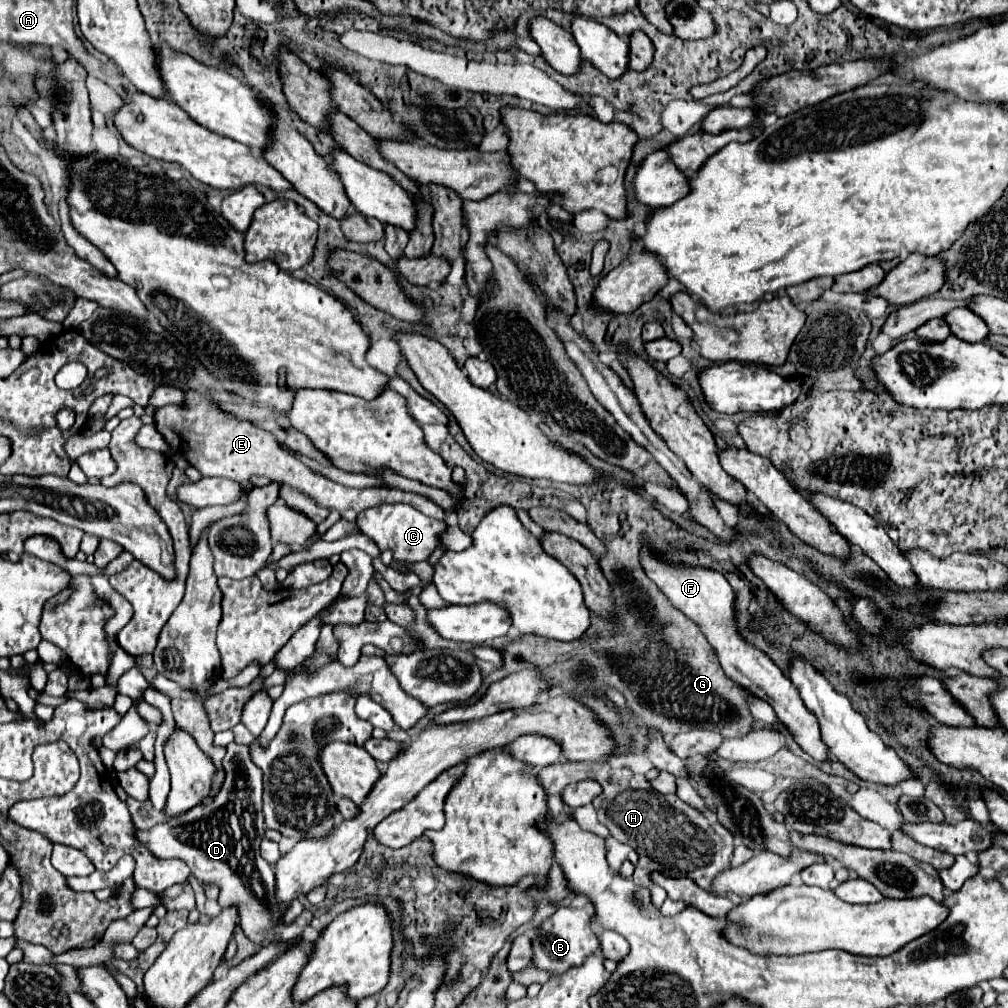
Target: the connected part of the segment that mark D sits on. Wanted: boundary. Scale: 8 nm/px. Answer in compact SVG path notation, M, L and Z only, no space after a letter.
M231 742L227 746L227 754L223 758L225 768L225 782L221 792L215 796L215 800L209 806L195 806L185 814L179 814L163 824L153 826L151 830L135 830L137 842L145 844L153 856L163 858L179 858L183 860L191 876L197 878L201 884L215 882L221 888L221 894L217 898L219 906L237 906L239 910L239 924L245 932L245 936L261 944L263 940L275 942L289 942L303 934L305 926L313 920L313 914L309 910L303 910L291 924L283 924L277 918L271 918L275 924L273 934L263 934L259 928L259 898L271 898L265 890L265 874L273 874L273 868L261 858L259 844L265 836L265 824L263 824L263 810L261 810L261 770L253 764L249 746Z

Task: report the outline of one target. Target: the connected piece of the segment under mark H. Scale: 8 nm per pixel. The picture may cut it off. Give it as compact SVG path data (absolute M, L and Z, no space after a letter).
M567 762L567 764L553 764L553 766L545 766L537 772L541 784L545 786L547 794L557 794L561 792L567 784L571 782L581 782L581 780L595 780L603 786L603 794L593 802L597 814L599 814L599 822L603 822L609 828L609 834L623 842L629 844L637 854L639 854L639 864L635 868L633 880L635 884L641 886L649 886L651 884L651 872L665 872L665 876L687 876L691 878L697 886L709 890L713 878L725 870L725 866L731 862L733 856L733 834L723 828L715 818L709 818L695 810L693 806L681 802L677 798L677 794L661 794L657 790L651 788L651 784L647 782L645 776L631 772L629 768L611 768L605 762Z

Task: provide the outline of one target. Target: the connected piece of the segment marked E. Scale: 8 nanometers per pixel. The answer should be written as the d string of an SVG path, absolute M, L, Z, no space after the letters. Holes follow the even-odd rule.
M185 392L185 396L187 400L181 406L171 404L171 406L157 408L155 422L157 422L159 432L165 436L165 440L171 446L173 446L173 440L179 440L179 452L203 476L221 476L221 478L229 478L241 484L247 482L253 474L269 476L275 482L287 482L291 486L301 488L311 498L315 498L317 504L329 510L337 510L341 518L349 522L355 522L355 516L361 510L369 508L367 490L345 488L319 474L313 474L293 454L289 454L271 432L265 432L253 426L251 422L243 422L229 414L223 414L207 400L207 396L199 392ZM339 494L349 494L349 496L339 496Z

